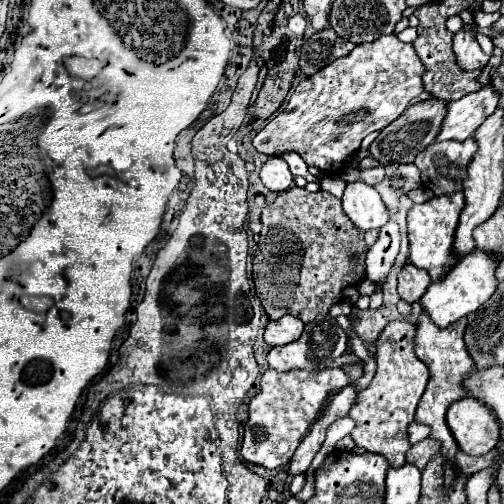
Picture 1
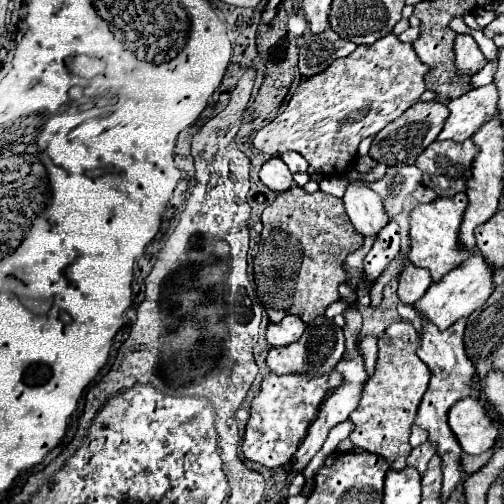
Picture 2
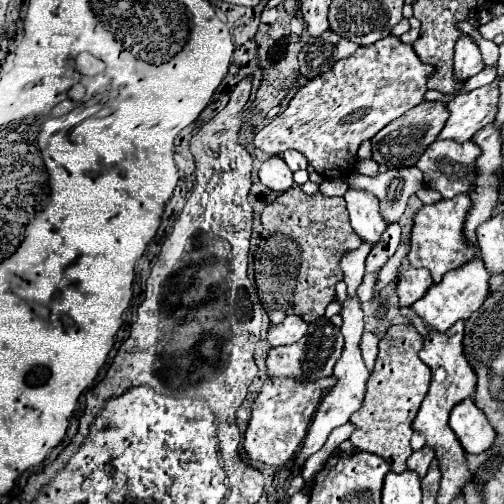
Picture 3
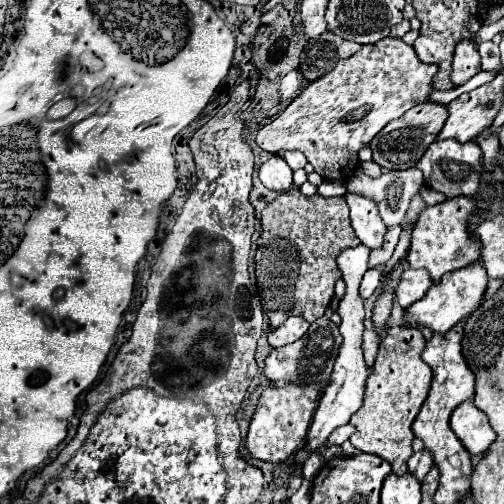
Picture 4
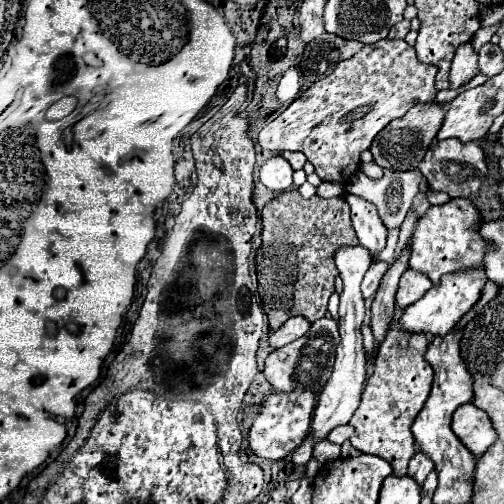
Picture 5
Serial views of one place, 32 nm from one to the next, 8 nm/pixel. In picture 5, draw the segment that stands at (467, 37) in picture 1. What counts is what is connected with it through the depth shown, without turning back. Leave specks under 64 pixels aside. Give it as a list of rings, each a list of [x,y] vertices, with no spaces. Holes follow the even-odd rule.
[[[468,42],[468,44],[460,46],[460,50],[456,50],[456,54],[454,54],[452,70],[450,70],[450,88],[460,88],[460,86],[468,84],[478,72],[480,72],[478,54],[472,48],[472,44]]]

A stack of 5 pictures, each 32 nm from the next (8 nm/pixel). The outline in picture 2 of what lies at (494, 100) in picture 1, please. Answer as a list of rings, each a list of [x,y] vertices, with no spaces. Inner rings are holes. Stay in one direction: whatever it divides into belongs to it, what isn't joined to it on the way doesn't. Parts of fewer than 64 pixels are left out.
[[[494,84],[470,90],[468,94],[460,96],[460,100],[450,100],[448,110],[450,116],[444,122],[438,140],[456,140],[464,142],[470,138],[486,120],[496,114],[498,104],[498,90]]]

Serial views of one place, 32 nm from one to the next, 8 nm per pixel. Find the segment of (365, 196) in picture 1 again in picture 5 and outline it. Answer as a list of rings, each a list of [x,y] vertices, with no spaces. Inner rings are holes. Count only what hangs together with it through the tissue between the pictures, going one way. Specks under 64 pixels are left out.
[[[346,194],[346,202],[350,204],[352,226],[356,230],[360,244],[364,248],[368,248],[372,254],[380,252],[386,246],[388,230],[382,224],[376,206],[360,196],[354,196],[354,194]]]

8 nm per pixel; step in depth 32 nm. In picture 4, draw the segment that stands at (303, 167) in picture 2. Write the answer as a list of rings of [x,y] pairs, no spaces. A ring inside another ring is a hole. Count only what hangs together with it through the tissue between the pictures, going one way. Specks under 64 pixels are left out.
[[[288,150],[288,152],[284,152],[284,154],[282,154],[282,158],[288,162],[288,166],[290,166],[292,170],[304,168],[304,166],[306,166],[306,162],[308,162],[308,160],[306,160],[306,156],[304,156],[302,152],[296,152],[296,150],[292,150],[292,152],[290,152],[290,150]]]

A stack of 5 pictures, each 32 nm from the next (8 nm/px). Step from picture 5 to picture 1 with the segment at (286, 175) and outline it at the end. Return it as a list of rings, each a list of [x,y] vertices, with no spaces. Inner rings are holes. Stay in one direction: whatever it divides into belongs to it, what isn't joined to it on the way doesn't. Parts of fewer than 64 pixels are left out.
[[[270,158],[260,170],[260,178],[264,186],[274,192],[284,192],[294,184],[294,176],[282,158]]]

